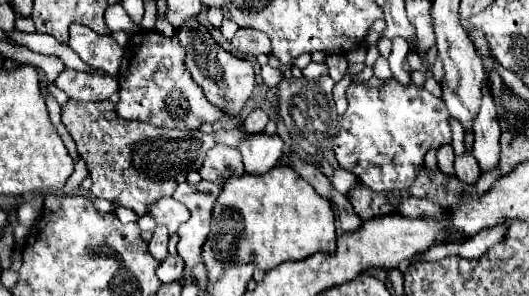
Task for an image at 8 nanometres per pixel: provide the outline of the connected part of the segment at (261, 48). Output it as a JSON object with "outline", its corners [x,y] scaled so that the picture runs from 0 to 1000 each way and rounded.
{"outline":[[[452,95],[437,142],[459,182],[490,189],[490,182],[505,182],[505,169],[512,169],[509,122],[497,108],[486,108],[486,101],[471,101],[471,95]]]}

